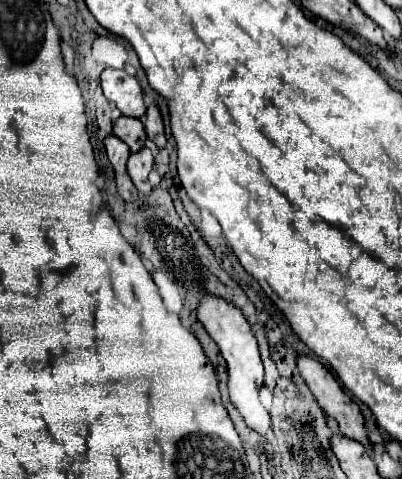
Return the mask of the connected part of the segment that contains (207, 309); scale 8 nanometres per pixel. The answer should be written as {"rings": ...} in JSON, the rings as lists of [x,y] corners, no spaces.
{"rings":[[[205,296],[201,300],[197,316],[199,316],[201,324],[205,326],[205,330],[209,332],[209,336],[217,342],[221,356],[227,360],[231,402],[235,404],[235,408],[239,410],[239,414],[247,422],[247,426],[267,438],[269,432],[273,430],[273,422],[271,422],[271,414],[265,410],[265,406],[259,400],[259,390],[263,386],[263,362],[261,362],[259,346],[251,332],[249,322],[245,320],[245,316],[241,314],[239,308],[235,308],[233,304],[229,304],[225,300],[219,300],[215,296]]]}

